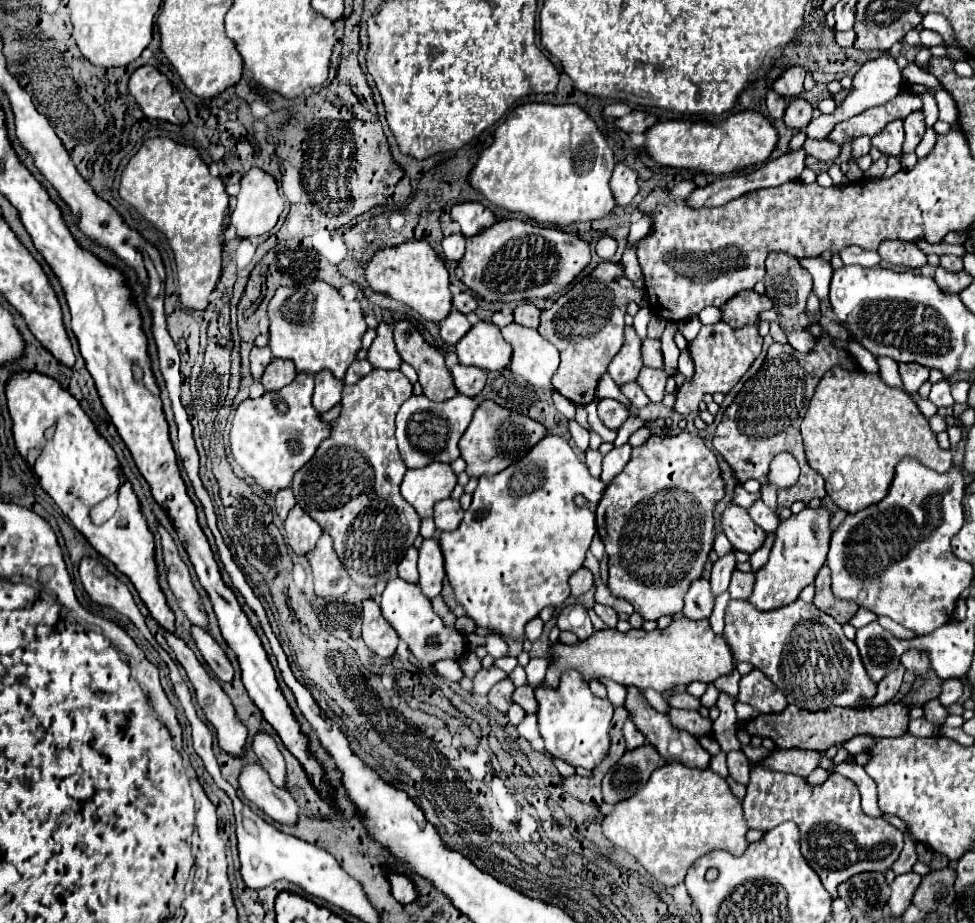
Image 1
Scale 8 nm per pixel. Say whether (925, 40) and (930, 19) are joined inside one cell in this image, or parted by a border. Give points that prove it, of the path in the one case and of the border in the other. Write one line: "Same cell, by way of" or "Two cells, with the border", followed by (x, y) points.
Two cells, with the border (922, 28), (936, 31), (944, 39)

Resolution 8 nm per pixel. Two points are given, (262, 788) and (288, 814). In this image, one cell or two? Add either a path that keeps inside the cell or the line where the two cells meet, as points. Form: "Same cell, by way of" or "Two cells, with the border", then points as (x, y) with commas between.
Same cell, by way of (273, 804)

